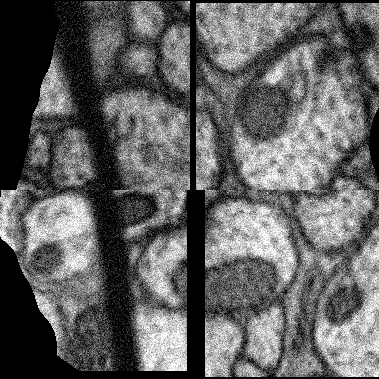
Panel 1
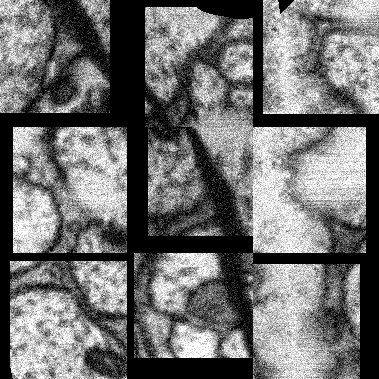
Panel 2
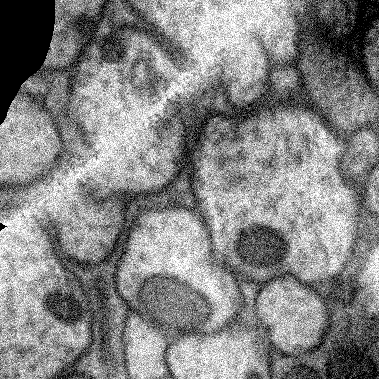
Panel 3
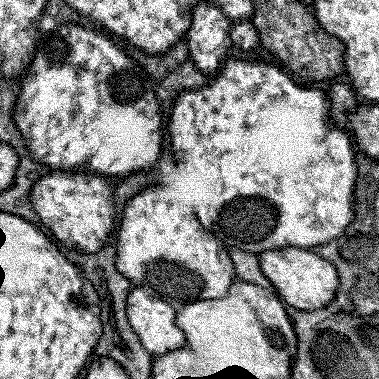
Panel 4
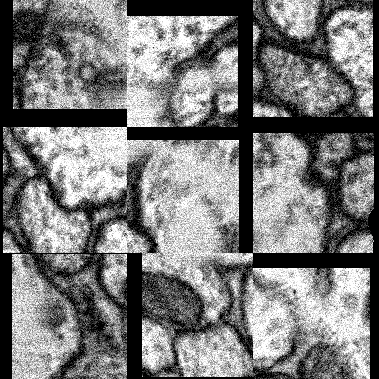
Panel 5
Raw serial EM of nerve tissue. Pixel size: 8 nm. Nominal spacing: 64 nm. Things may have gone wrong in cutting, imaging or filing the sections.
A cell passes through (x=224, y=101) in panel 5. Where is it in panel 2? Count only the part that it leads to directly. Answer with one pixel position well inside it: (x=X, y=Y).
(x=241, y=97)

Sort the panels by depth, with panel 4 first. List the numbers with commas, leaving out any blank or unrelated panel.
4, 2, 3, 1, 5

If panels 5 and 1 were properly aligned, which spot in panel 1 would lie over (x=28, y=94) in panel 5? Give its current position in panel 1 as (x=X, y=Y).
(x=358, y=116)

